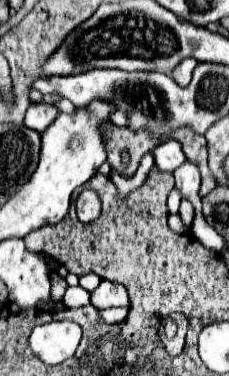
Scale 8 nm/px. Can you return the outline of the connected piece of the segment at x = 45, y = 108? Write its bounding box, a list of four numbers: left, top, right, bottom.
[23,102,59,132]

